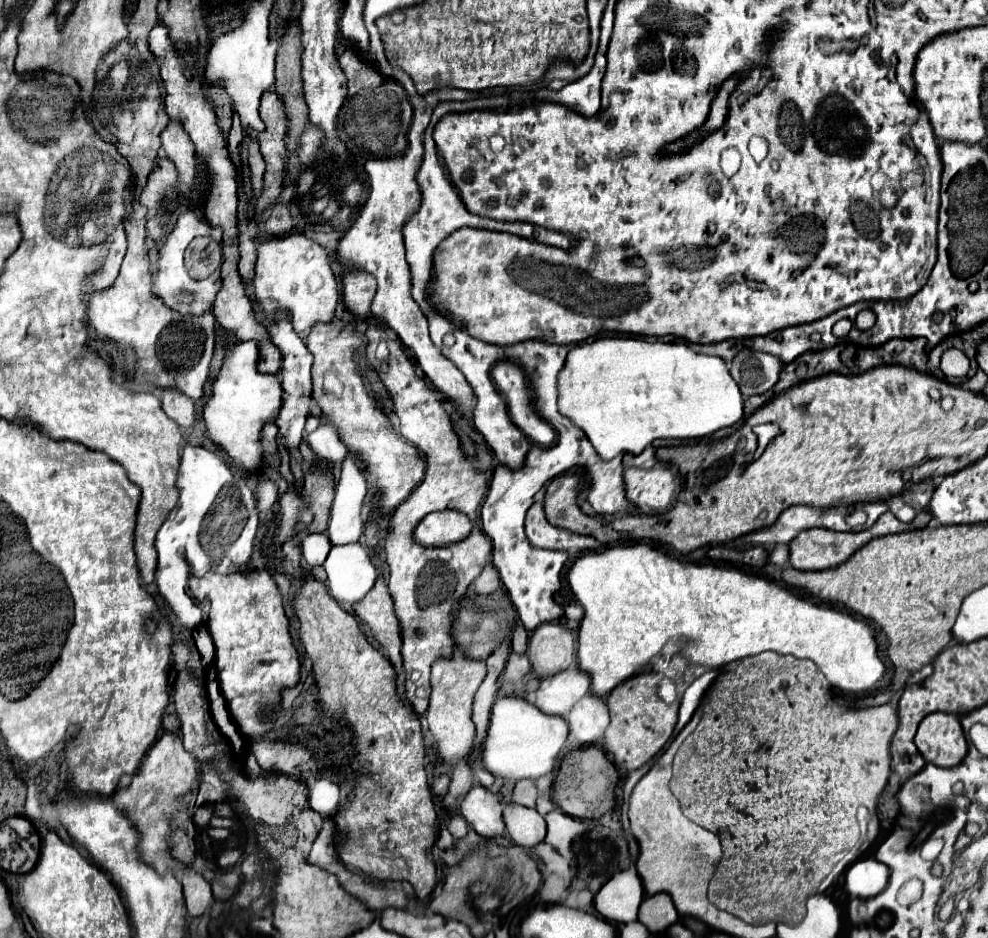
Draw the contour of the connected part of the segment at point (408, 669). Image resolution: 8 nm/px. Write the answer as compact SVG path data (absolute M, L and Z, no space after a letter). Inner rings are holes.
M371 325L367 329L367 347L366 353L370 354L370 359L375 359L373 353L376 353L377 359L383 361L377 361L375 363L375 369L381 377L381 381L385 383L385 387L389 389L391 393L391 399L393 399L393 413L397 415L399 419L399 431L405 439L409 439L411 443L415 443L425 455L427 455L427 461L429 461L429 467L427 467L427 473L425 473L425 479L423 483L409 495L409 499L399 505L399 509L393 513L391 521L389 521L389 529L387 529L387 537L385 537L385 555L387 555L387 567L389 567L389 595L395 603L395 615L397 615L397 621L401 625L401 639L403 639L403 647L401 647L401 655L403 655L403 667L405 667L405 689L407 689L407 699L413 707L413 711L417 715L423 715L427 705L429 705L429 693L431 693L431 687L429 687L429 671L431 671L431 665L433 661L437 659L451 659L453 657L453 641L451 641L451 635L449 635L449 629L451 629L451 611L453 611L453 605L465 595L469 583L483 571L483 567L487 565L487 561L491 559L491 541L489 537L483 533L483 527L481 527L481 521L479 521L479 509L483 505L483 499L487 495L487 477L483 473L479 473L473 465L473 461L463 453L461 449L461 443L459 443L459 437L457 433L453 431L453 423L451 419L447 417L447 411L445 411L445 405L437 399L435 391L425 385L425 381L415 373L413 369L413 363L409 359L409 355L403 351L401 343L399 341L393 341L393 339L387 339L387 345L389 345L389 357L388 348L386 342L381 341L385 339L385 329L379 327L379 325ZM443 509L455 509L455 511L461 511L465 513L471 523L473 523L473 529L471 533L463 539L463 541L457 541L457 543L451 543L451 545L445 545L445 547L423 547L419 545L415 539L413 539L413 531L415 527L421 523L421 519L433 511L443 511Z

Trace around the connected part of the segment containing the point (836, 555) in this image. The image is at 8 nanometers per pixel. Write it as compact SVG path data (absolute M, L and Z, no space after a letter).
M823 529L823 537L797 537L791 541L791 565L797 569L823 571L845 559L845 533Z

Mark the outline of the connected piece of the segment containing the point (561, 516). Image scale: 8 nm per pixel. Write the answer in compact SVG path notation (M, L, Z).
M561 475L547 483L545 515L551 525L583 533L583 513L577 507L577 477Z

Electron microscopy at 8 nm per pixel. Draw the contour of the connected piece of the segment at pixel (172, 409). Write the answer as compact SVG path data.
M161 389L161 401L167 417L173 419L181 429L189 429L195 423L197 415L193 401L183 393L177 393L175 389Z

